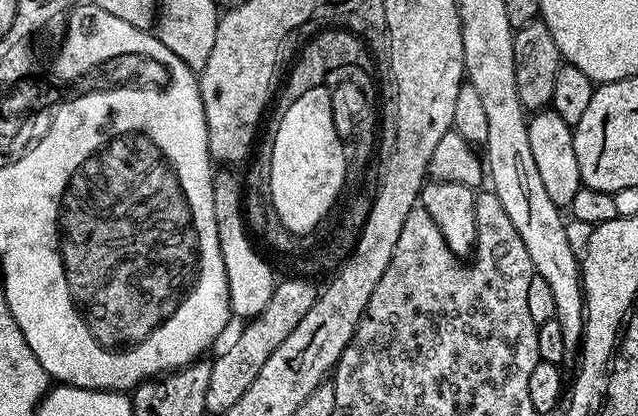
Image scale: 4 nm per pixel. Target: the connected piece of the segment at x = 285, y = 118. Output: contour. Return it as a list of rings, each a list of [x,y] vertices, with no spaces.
[[[326,85],[309,88],[286,105],[269,147],[269,188],[281,224],[289,228],[291,235],[300,236],[318,227],[336,209],[347,180],[347,151],[341,148],[335,131],[331,92]]]

